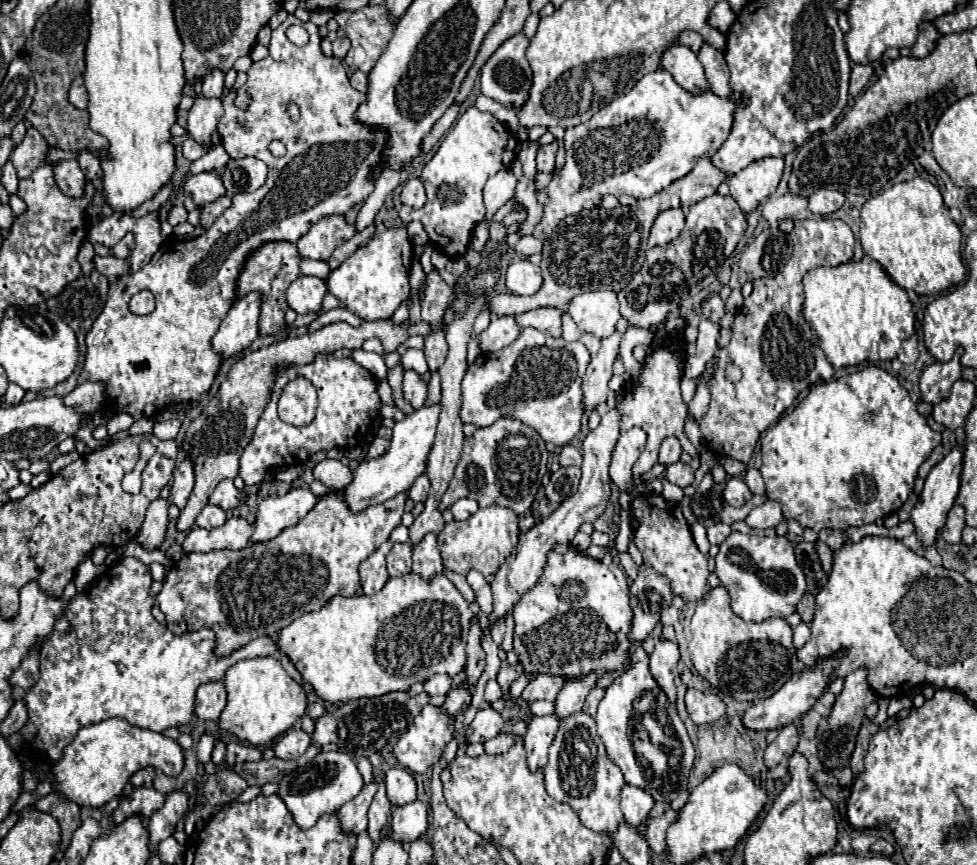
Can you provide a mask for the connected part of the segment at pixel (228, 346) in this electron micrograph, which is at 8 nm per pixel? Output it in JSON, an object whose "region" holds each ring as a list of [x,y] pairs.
{"region":[[[250,292],[240,298],[222,320],[218,332],[212,338],[212,348],[222,360],[246,350],[258,338],[258,312],[260,292]]]}

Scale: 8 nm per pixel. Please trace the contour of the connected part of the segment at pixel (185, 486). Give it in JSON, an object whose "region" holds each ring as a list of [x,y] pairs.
{"region":[[[184,460],[176,470],[174,470],[174,484],[170,488],[172,494],[172,504],[176,504],[180,510],[186,506],[188,496],[194,488],[194,464],[192,460]]]}

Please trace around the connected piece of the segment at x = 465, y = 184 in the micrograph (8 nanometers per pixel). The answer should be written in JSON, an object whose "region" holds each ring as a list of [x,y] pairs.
{"region":[[[474,106],[466,108],[456,118],[454,126],[446,132],[438,152],[422,168],[420,180],[426,186],[428,202],[420,210],[402,206],[402,222],[420,220],[436,250],[454,258],[462,256],[468,250],[470,234],[476,222],[480,222],[486,214],[482,188],[490,176],[504,168],[510,168],[512,160],[516,158],[516,144],[516,136],[492,114],[480,112]]]}

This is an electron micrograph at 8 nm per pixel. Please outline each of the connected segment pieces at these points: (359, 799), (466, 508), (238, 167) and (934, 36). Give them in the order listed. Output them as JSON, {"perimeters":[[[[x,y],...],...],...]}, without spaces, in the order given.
{"perimeters":[[[[378,784],[364,786],[356,798],[352,798],[348,804],[344,804],[340,810],[336,810],[336,816],[340,820],[340,828],[344,834],[358,836],[360,832],[364,832],[368,828],[366,814],[368,814],[372,798],[376,794],[376,788],[378,788]]],[[[460,498],[458,502],[452,504],[450,510],[454,514],[454,520],[466,520],[468,516],[472,516],[478,510],[478,504],[472,498]]],[[[258,158],[230,160],[222,174],[226,194],[258,190],[266,180],[266,170],[268,166]]],[[[932,22],[922,24],[922,26],[920,26],[918,40],[916,40],[916,44],[912,46],[912,56],[914,56],[914,58],[924,58],[924,56],[928,56],[928,54],[934,50],[934,46],[938,44],[940,36],[942,36],[942,34],[936,30],[936,26],[934,26]]]]}

